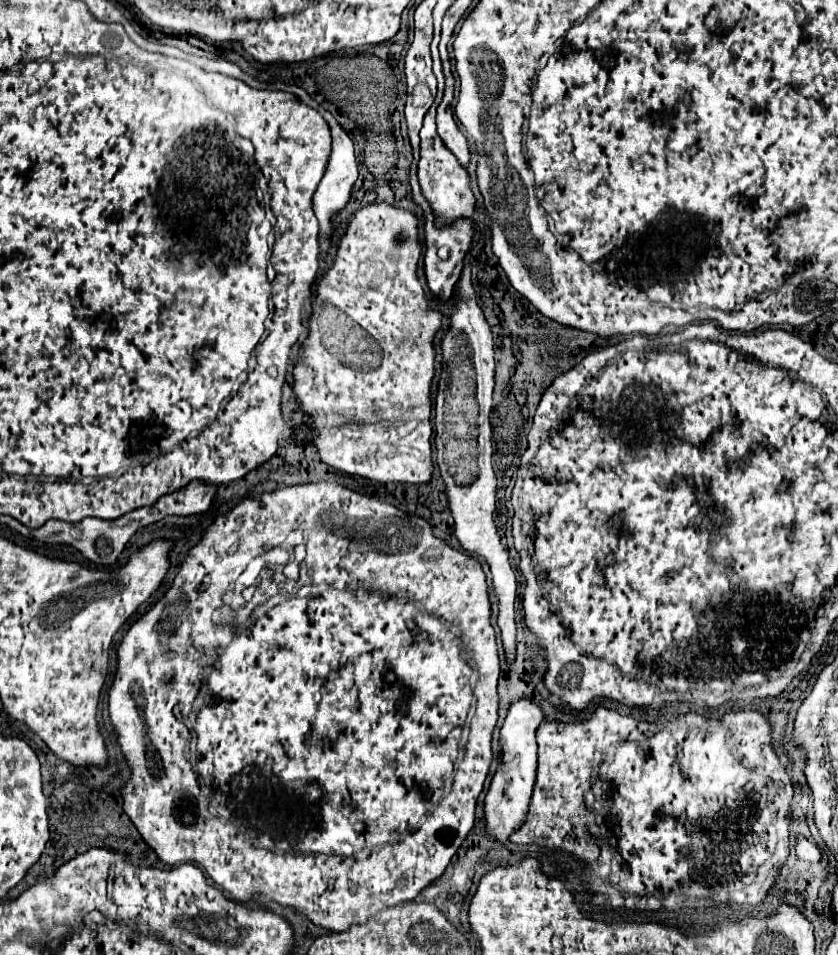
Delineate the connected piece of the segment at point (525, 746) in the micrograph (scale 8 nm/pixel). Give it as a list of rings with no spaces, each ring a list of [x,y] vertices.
[[[521,698],[511,704],[507,718],[501,726],[501,762],[493,776],[491,788],[485,798],[485,818],[487,818],[487,834],[501,844],[511,836],[515,828],[521,826],[527,814],[527,806],[531,800],[533,784],[535,784],[535,768],[537,768],[537,742],[535,732],[543,722],[543,714],[537,704],[527,698]]]

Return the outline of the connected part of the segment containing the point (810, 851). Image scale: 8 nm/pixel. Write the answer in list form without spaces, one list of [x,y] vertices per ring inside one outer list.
[[[797,836],[795,852],[797,852],[797,856],[799,856],[799,858],[803,858],[803,860],[807,860],[807,862],[815,862],[815,860],[819,860],[819,858],[821,858],[821,854],[819,854],[817,846],[815,846],[809,838],[805,838],[805,836]]]

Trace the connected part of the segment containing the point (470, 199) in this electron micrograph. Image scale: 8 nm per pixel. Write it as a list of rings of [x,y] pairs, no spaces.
[[[433,104],[425,116],[423,128],[421,128],[421,160],[419,160],[419,184],[421,184],[421,192],[427,198],[433,216],[435,216],[435,224],[437,228],[443,228],[443,224],[453,224],[459,218],[467,218],[473,220],[475,214],[475,194],[471,190],[471,180],[469,180],[469,172],[467,168],[455,158],[455,154],[443,144],[443,140],[439,138],[437,130],[435,130],[435,108],[437,104]]]

